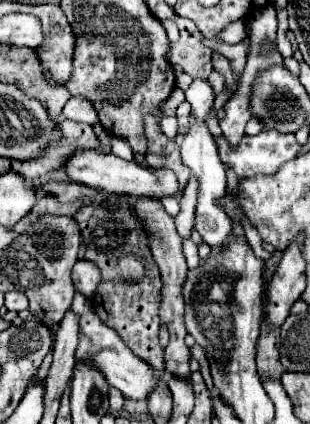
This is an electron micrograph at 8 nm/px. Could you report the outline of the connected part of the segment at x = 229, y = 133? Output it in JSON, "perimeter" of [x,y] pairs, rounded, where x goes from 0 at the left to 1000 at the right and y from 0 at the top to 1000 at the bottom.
{"perimeter":[[[794,191],[774,196],[774,215],[761,215],[761,224],[723,248],[729,276],[710,290],[723,323],[735,328],[742,347],[768,347],[781,318],[787,318],[787,300],[806,281],[806,262],[800,262],[800,229],[813,219],[813,200],[800,200]]]}

